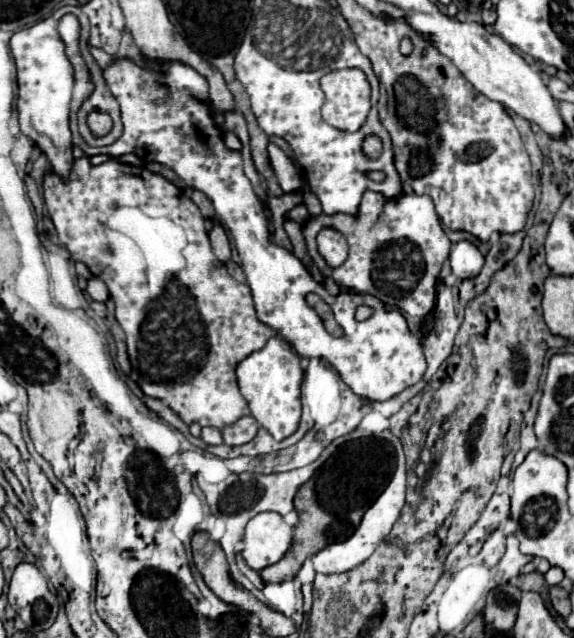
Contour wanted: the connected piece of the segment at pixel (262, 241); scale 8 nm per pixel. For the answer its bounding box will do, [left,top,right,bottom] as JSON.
[82,58,426,402]

